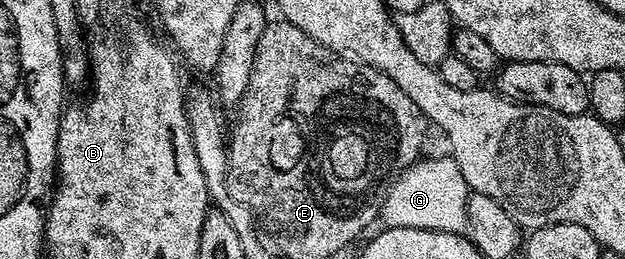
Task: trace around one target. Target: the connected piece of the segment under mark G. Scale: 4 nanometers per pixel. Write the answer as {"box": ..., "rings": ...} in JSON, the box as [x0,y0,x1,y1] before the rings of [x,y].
{"box":[381,154,469,236],"rings":[[[447,154],[436,160],[423,158],[406,168],[387,191],[381,221],[384,229],[409,227],[461,236],[466,233],[469,222],[468,195],[465,174],[461,174],[454,158]]]}

